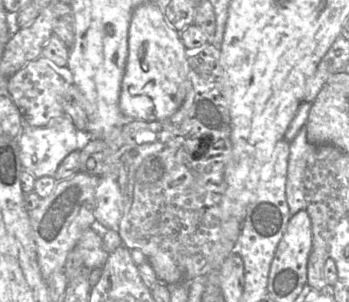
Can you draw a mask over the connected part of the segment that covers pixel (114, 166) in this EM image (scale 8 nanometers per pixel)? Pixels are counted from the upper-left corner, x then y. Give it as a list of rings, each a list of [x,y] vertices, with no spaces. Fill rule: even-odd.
[[[208,43],[195,51],[190,51],[188,53],[187,64],[186,96],[179,109],[171,117],[162,121],[153,122],[125,120],[124,124],[117,132],[112,132],[110,135],[103,137],[103,139],[91,138],[80,150],[81,172],[98,177],[117,177],[123,201],[123,212],[117,232],[122,239],[123,245],[129,250],[140,250],[145,255],[147,262],[152,266],[158,281],[168,286],[179,283],[190,283],[195,278],[205,278],[211,271],[219,271],[225,259],[234,252],[234,247],[239,238],[248,208],[235,204],[226,196],[227,185],[224,179],[224,171],[232,151],[232,122],[228,104],[224,96],[224,73],[220,65],[220,51],[212,44]],[[148,157],[157,158],[161,162],[164,172],[158,181],[144,184],[136,180],[135,174],[140,164]]]

